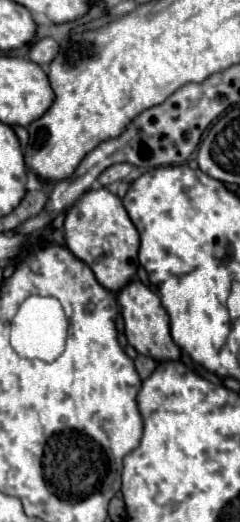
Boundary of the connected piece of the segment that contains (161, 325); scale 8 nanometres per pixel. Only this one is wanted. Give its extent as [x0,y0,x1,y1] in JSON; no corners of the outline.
[118,281,180,361]

